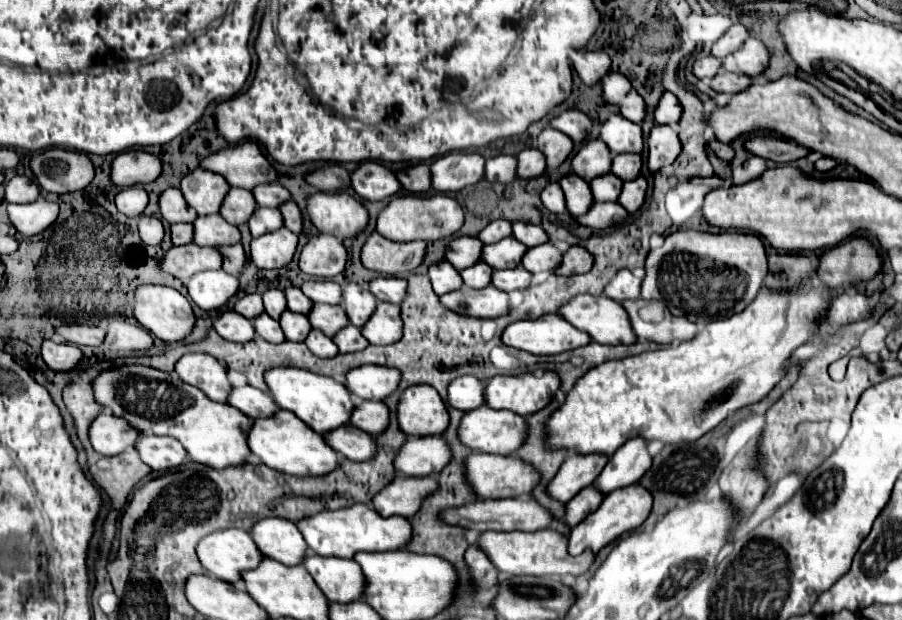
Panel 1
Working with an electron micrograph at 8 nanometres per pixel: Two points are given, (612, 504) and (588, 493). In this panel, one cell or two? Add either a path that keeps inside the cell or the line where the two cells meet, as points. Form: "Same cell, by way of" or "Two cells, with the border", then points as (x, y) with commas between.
Two cells, with the border (572, 529), (579, 522), (587, 518), (589, 514), (597, 510), (603, 501), (604, 495)

